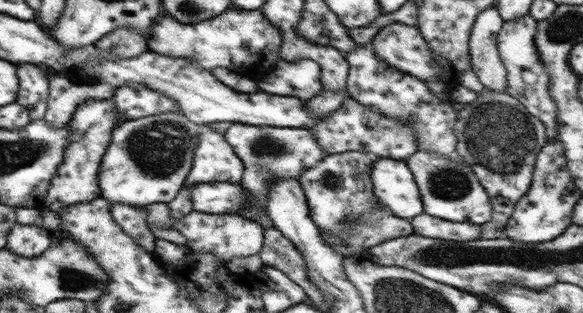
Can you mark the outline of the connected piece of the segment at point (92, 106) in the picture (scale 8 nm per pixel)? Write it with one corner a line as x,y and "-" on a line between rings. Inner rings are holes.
111,99
91,100
78,107
74,117
67,124
74,128
71,134
71,145
67,146
66,157
59,166
58,173
52,178
46,199
47,209
58,214
68,205
92,201
100,196
100,186
98,186
100,163
106,148
110,145
112,130
121,120
123,118
116,109
116,103

